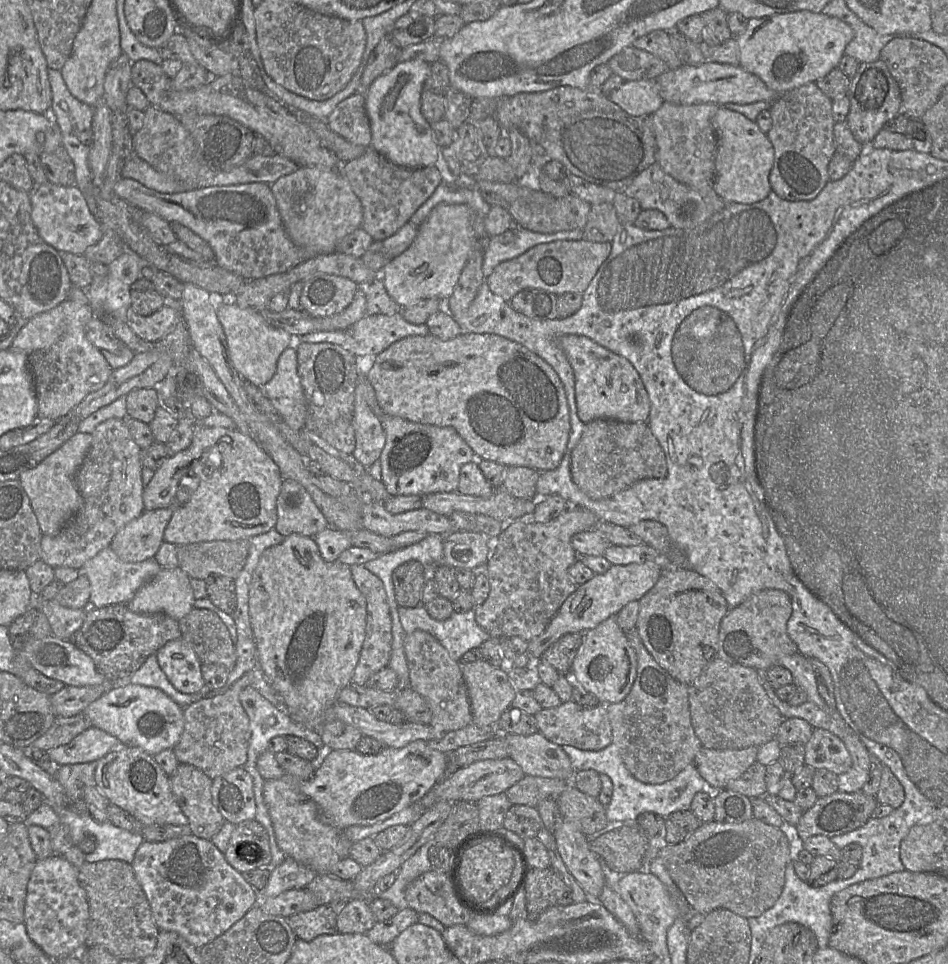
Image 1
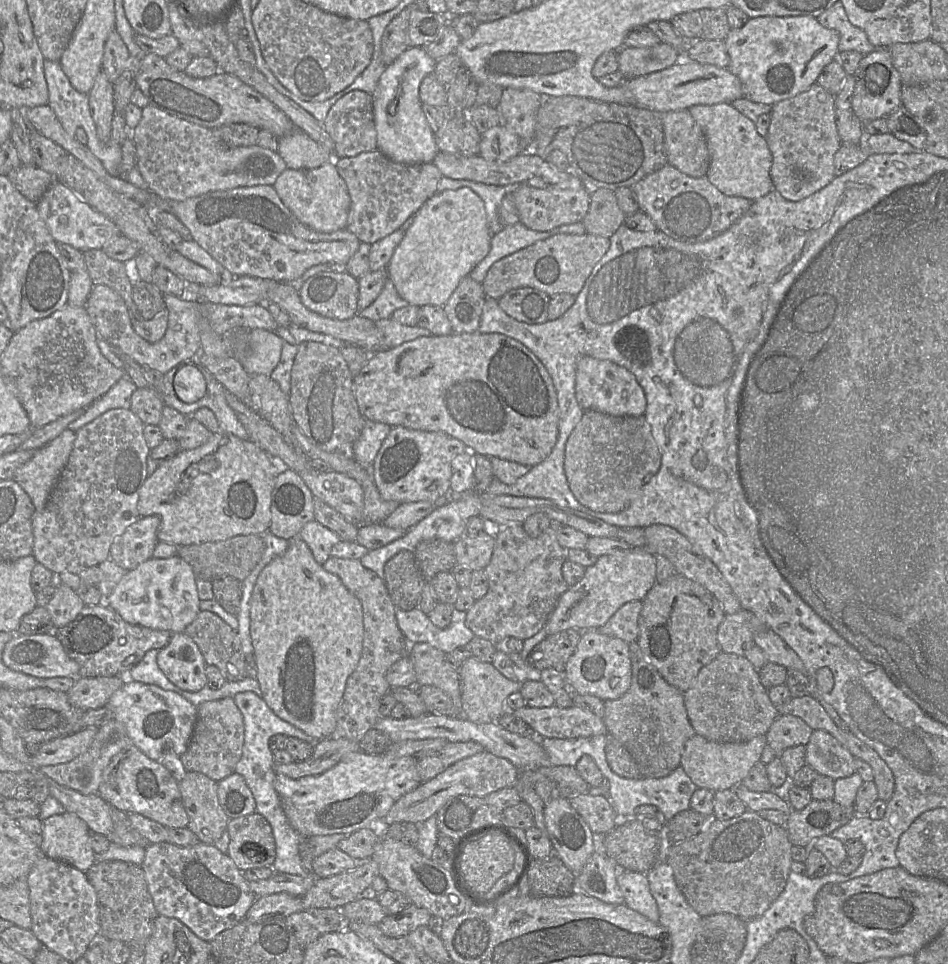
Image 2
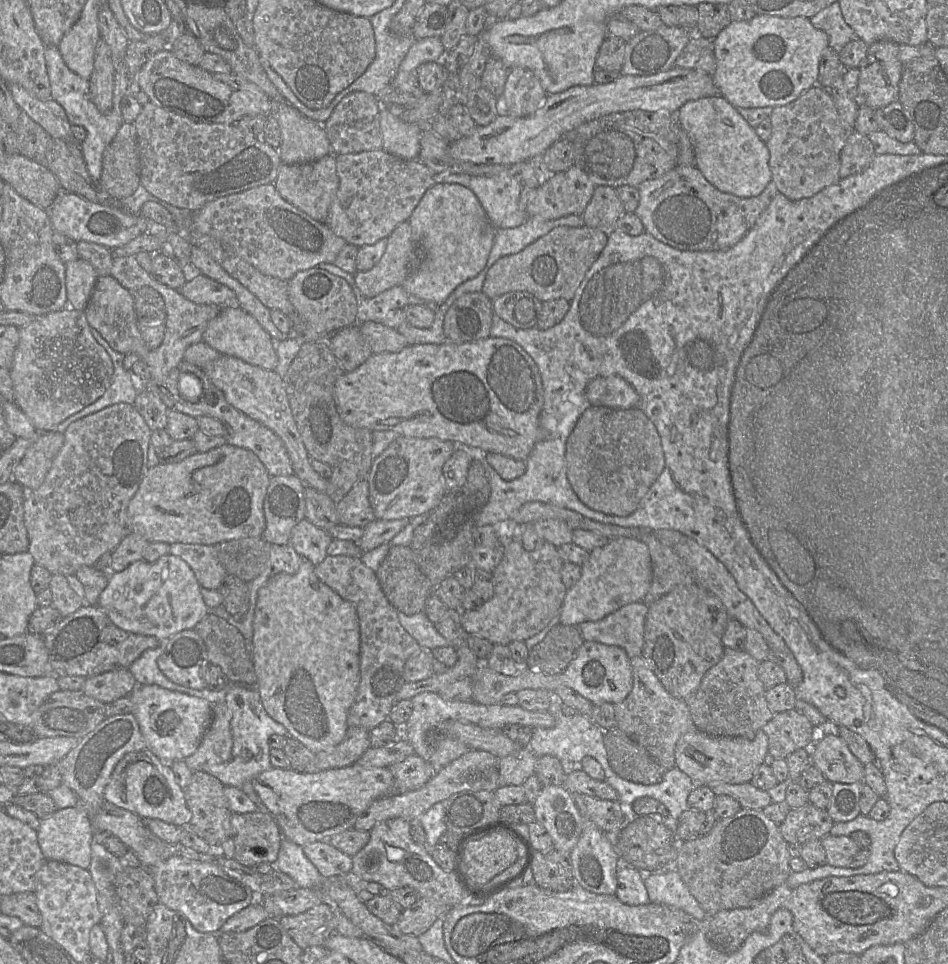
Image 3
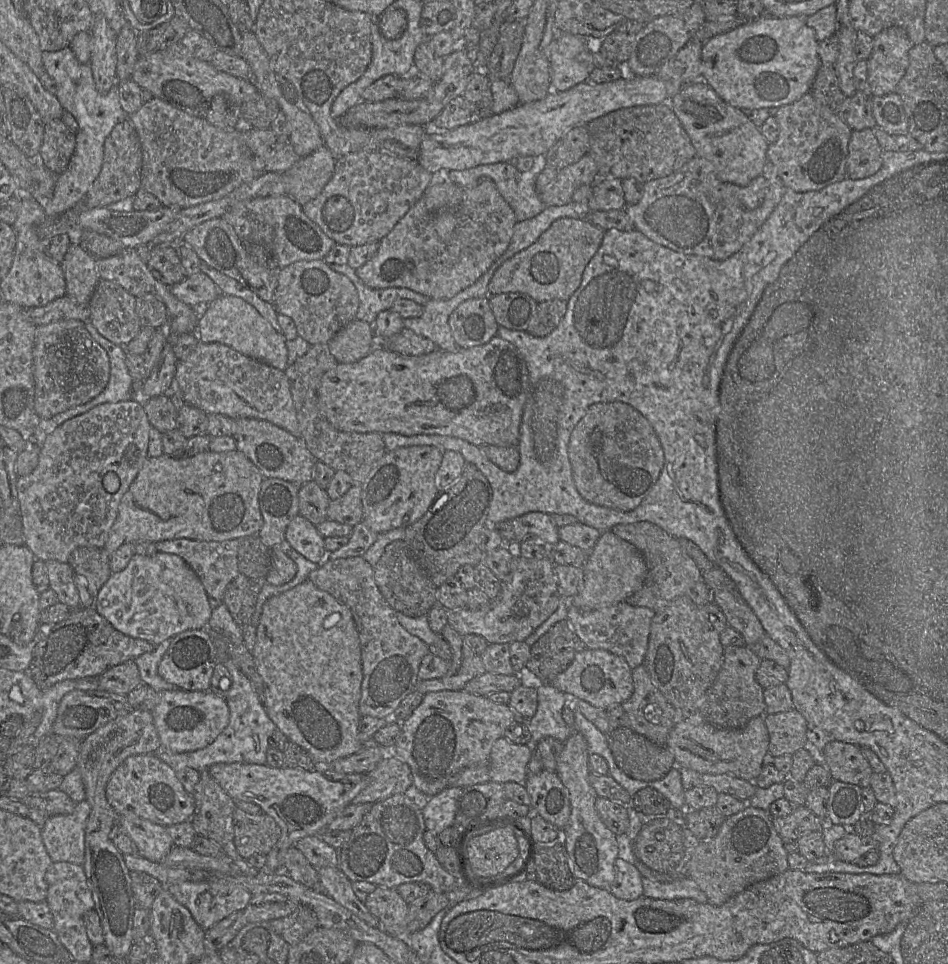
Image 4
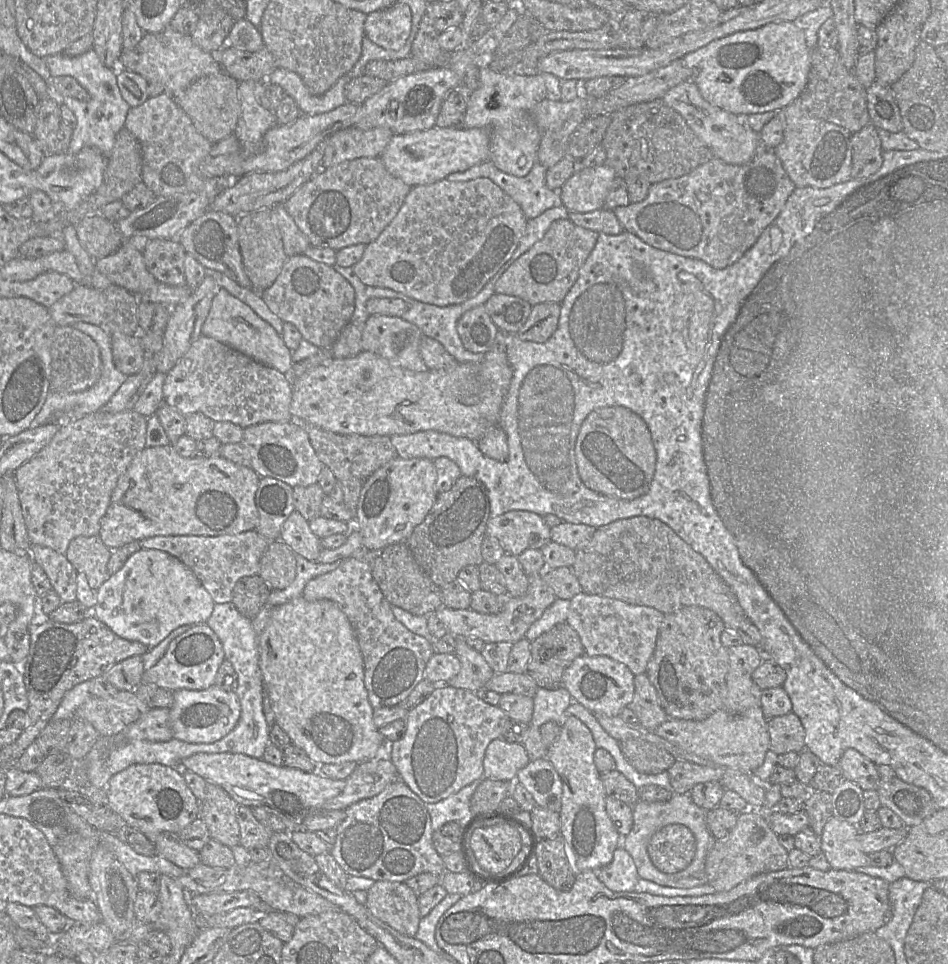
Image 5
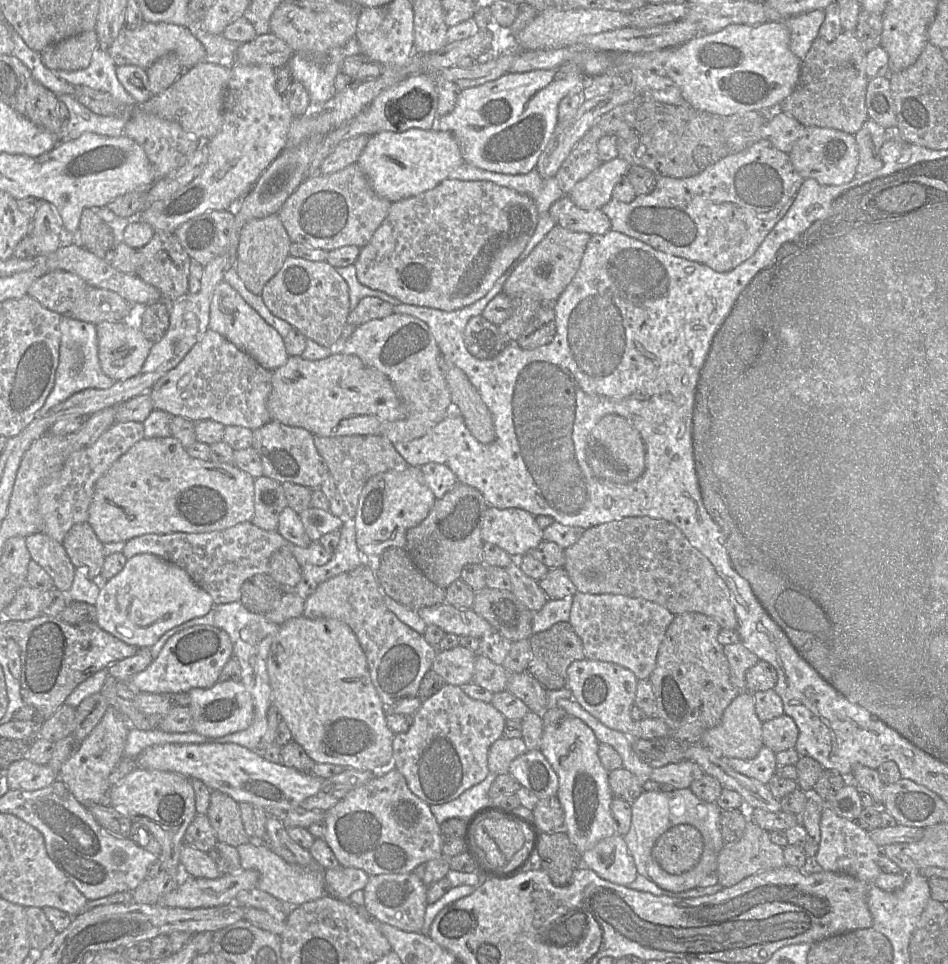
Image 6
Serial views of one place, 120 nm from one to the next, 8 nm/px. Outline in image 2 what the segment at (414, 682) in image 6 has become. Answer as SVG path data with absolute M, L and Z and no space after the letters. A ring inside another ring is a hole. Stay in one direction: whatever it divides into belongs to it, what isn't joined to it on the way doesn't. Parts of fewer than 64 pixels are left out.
M330 556L323 568L340 578L346 588L357 597L363 608L363 648L357 667L346 681L344 694L336 711L336 727L329 738L345 738L360 742L380 718L381 699L391 686L386 680L390 666L407 657L407 639L398 626L396 611L385 581L374 571L364 567L358 559Z

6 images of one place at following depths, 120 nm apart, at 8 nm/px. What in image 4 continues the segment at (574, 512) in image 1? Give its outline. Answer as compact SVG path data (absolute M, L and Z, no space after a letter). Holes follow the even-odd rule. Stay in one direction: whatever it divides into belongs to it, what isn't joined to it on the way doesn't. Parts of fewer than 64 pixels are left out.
M514 556L510 573L502 580L500 594L480 610L467 607L447 610L448 624L463 636L483 637L488 644L524 641L557 610L563 599L555 564L548 556L541 559Z

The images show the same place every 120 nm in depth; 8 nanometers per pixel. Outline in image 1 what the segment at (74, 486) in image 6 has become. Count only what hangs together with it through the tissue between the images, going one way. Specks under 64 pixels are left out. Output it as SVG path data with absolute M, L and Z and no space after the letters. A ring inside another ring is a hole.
M109 418L91 433L92 441L75 474L82 496L80 511L55 536L41 538L41 558L52 568L81 569L84 563L109 547L116 533L144 511L141 448L133 440L125 420Z

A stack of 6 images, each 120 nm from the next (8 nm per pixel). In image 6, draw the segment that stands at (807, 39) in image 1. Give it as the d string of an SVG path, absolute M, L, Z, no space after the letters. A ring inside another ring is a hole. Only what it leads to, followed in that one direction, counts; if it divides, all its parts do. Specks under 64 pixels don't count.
M785 20L758 25L732 24L670 48L663 74L679 87L692 109L732 115L779 106L794 90L801 62L790 50Z

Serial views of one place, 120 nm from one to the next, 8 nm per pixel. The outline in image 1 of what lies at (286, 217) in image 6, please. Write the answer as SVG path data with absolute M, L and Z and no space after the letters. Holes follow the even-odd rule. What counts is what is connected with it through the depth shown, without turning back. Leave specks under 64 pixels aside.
M368 147L360 157L342 163L341 173L362 204L363 218L360 228L375 241L383 241L394 235L409 222L442 182L442 176L434 165L422 168L400 167L372 147Z

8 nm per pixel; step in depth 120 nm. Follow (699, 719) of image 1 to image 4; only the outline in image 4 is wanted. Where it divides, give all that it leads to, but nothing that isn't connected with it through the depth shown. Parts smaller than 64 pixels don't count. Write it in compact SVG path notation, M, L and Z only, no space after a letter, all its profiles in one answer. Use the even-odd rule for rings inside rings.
M748 646L724 647L724 661L714 682L698 705L698 712L712 725L722 729L740 729L757 716L764 716L767 705L764 688L756 680L760 657Z

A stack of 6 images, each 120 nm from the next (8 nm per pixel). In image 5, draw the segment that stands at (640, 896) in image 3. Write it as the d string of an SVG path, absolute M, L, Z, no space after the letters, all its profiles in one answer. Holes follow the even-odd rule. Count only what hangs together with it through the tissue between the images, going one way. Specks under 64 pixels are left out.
M616 848L612 861L594 870L598 878L616 892L634 892L638 882L638 871L633 858L625 848Z

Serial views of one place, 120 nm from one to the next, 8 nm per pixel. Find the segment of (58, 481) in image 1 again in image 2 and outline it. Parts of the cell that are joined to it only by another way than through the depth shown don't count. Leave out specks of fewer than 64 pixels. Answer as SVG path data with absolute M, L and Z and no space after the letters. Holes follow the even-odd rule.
M66 429L36 450L35 455L14 473L13 479L31 498L36 511L44 509L72 451L76 432Z

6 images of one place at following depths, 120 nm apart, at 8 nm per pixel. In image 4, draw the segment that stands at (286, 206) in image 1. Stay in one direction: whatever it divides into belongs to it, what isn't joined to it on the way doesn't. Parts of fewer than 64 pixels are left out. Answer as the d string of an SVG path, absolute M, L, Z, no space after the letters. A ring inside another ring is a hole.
M325 145L301 158L282 173L286 195L301 206L315 199L331 180L335 163L336 160Z

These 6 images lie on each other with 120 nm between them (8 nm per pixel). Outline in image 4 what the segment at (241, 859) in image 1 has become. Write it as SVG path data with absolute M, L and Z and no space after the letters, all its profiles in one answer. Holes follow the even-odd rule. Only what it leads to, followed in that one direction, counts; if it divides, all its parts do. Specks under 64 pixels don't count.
M236 807L233 814L234 844L240 856L268 854L281 837L276 820L266 813L250 814Z

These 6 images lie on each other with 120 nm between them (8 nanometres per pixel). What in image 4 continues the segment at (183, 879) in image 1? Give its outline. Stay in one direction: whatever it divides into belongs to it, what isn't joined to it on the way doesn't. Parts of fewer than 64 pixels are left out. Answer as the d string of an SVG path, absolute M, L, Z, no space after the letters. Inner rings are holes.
M212 877L200 882L186 881L165 888L190 911L194 920L204 930L209 929L234 912L244 910L253 897L242 885L228 882L224 877Z

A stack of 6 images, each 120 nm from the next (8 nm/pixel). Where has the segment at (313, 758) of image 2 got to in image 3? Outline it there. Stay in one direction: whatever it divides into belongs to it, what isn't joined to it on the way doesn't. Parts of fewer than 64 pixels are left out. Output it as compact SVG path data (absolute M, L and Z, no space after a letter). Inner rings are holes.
M349 727L338 745L315 754L312 767L308 767L305 772L344 768L355 763L370 747L369 734L370 731L364 728Z

